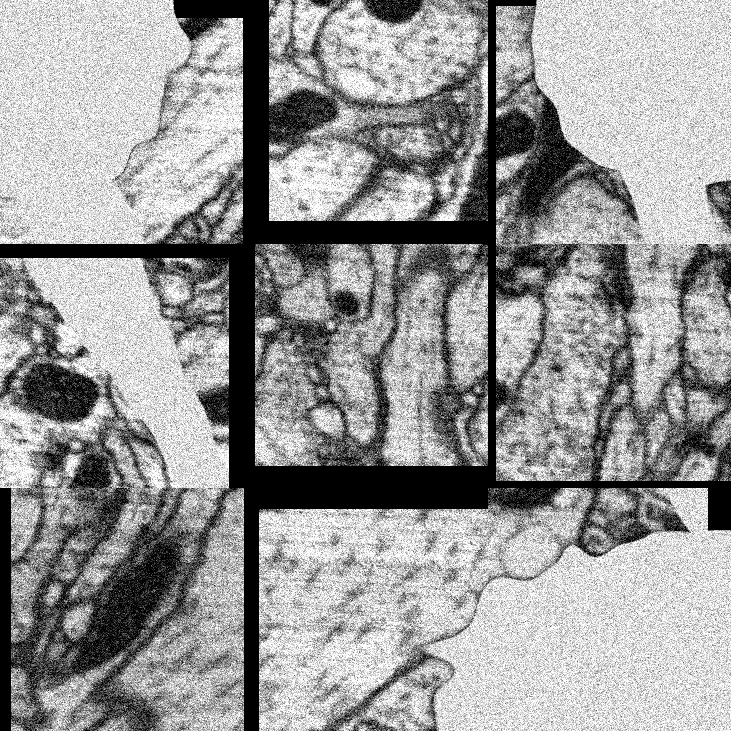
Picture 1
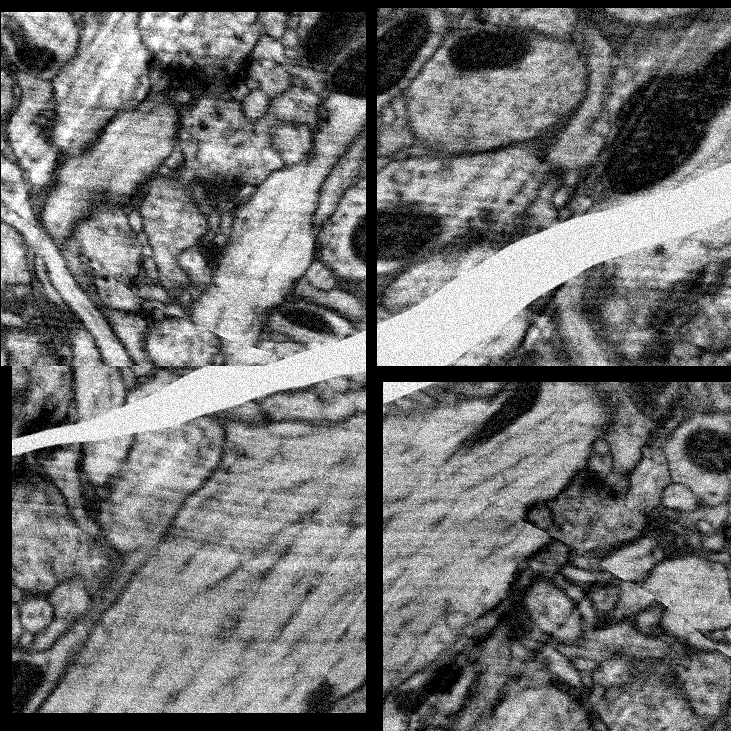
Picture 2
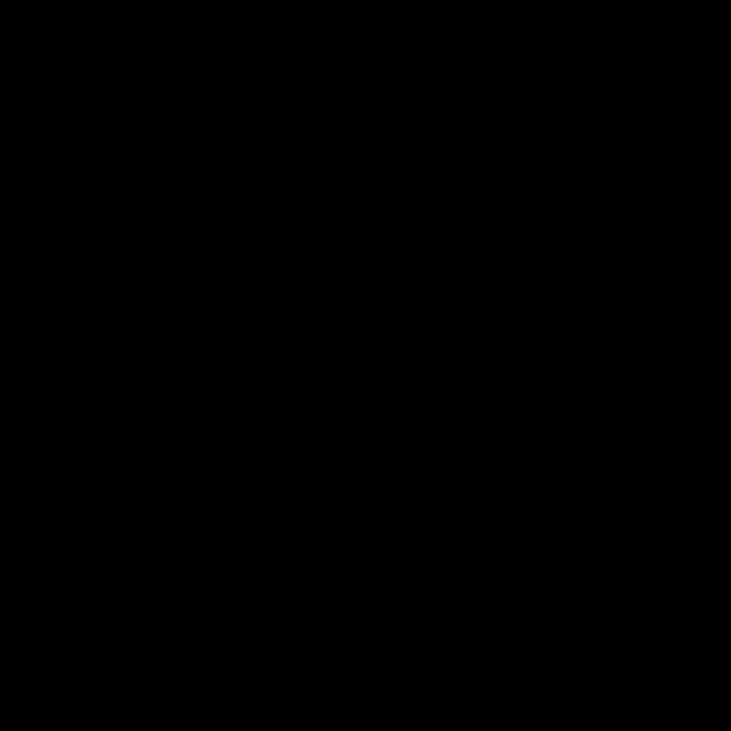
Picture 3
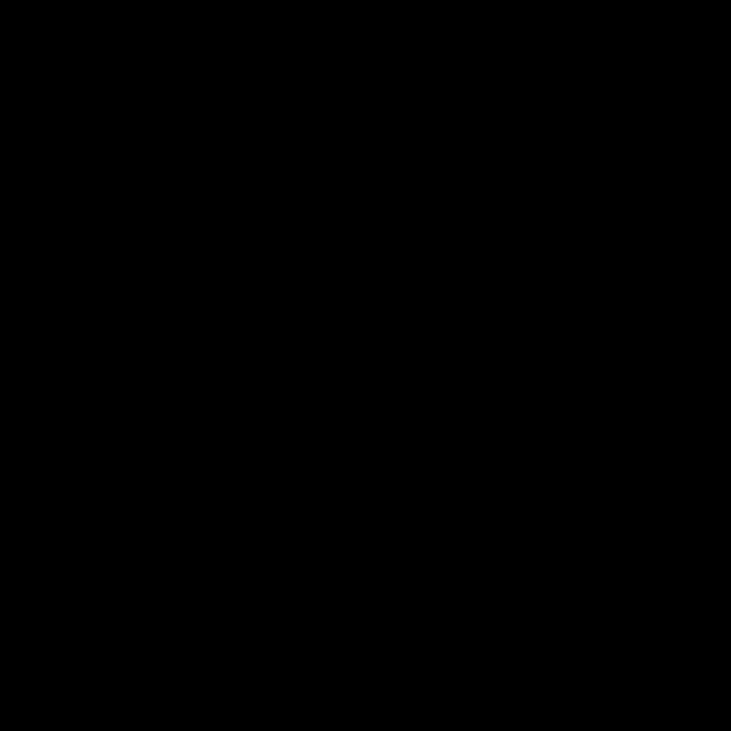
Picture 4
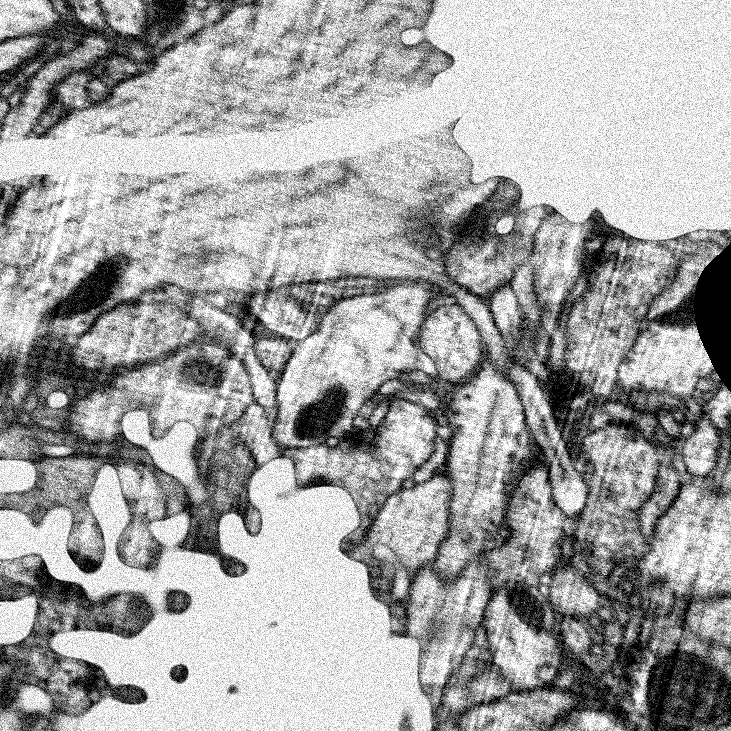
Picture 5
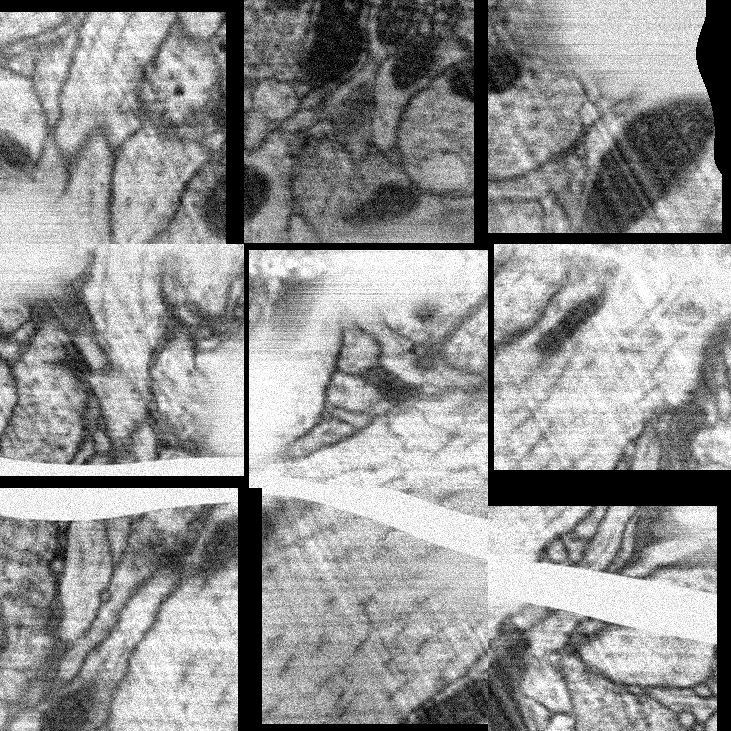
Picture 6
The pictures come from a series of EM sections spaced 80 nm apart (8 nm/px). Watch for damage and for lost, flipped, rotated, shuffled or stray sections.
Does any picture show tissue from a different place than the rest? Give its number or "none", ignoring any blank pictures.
none

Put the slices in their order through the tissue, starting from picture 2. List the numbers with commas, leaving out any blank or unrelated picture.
2, 5, 6, 1

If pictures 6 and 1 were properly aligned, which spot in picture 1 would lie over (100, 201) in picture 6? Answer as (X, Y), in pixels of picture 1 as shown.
(431, 348)

